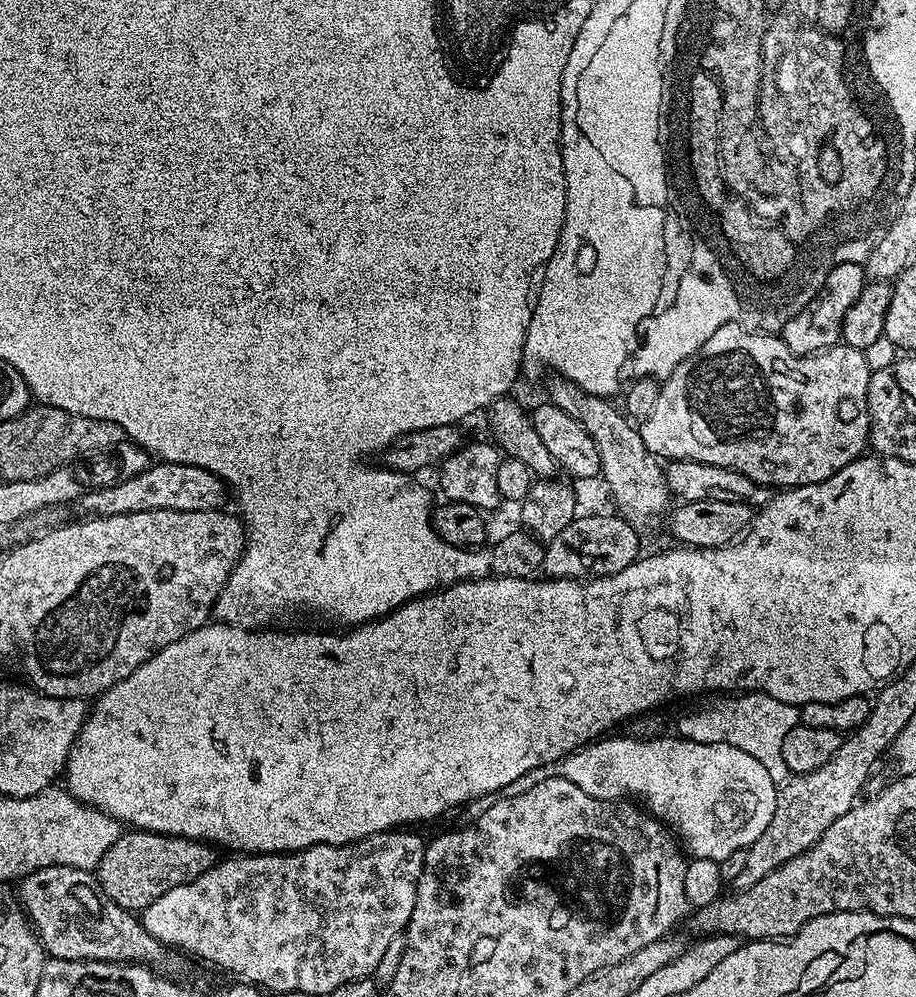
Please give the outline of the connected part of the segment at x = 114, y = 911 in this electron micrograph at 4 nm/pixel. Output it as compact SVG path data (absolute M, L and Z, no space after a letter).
M57 864L37 867L19 881L18 899L51 959L135 962L172 978L184 968L185 957L155 940L129 909L113 902L92 872Z

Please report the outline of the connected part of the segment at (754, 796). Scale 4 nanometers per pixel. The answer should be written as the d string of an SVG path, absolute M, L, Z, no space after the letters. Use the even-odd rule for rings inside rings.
M677 734L652 736L649 740L640 736L611 736L585 744L565 756L558 764L559 775L574 782L578 790L586 790L586 794L599 800L631 798L639 802L657 820L667 825L678 837L679 843L689 853L692 851L691 855L695 858L710 858L719 862L734 854L734 850L748 849L758 834L770 826L778 784L771 780L769 771L753 755L738 750L736 746L707 745L706 742L685 740Z

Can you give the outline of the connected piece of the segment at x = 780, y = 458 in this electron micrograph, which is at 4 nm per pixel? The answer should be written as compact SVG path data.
M724 324L690 358L686 358L660 384L658 400L643 421L644 428L639 429L640 437L653 456L669 460L697 460L713 464L719 468L729 468L735 472L746 474L755 484L766 484L776 490L797 488L803 484L822 482L838 470L842 470L850 462L859 460L869 447L868 438L868 383L873 372L866 364L863 351L852 348L843 342L837 342L823 351L811 355L800 355L790 351L780 337L767 332L752 331L738 324Z

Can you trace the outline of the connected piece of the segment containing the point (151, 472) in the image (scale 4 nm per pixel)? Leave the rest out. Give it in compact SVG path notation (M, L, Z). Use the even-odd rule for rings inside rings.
M158 462L121 484L87 492L80 497L78 507L84 514L91 514L93 517L134 514L146 510L220 510L225 507L224 499L227 496L230 496L230 492L224 481L210 470L193 464Z

